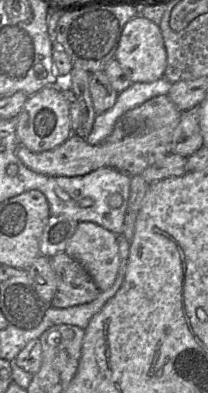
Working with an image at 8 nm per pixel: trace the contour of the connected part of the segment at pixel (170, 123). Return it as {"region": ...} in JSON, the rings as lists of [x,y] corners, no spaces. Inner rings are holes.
{"region":[[[160,95],[125,112],[111,134],[100,144],[90,145],[83,138],[72,134],[52,150],[35,153],[19,146],[16,155],[30,170],[48,176],[83,176],[101,167],[113,168],[130,176],[141,175],[146,168],[171,154],[172,135],[181,114],[168,95]]]}

